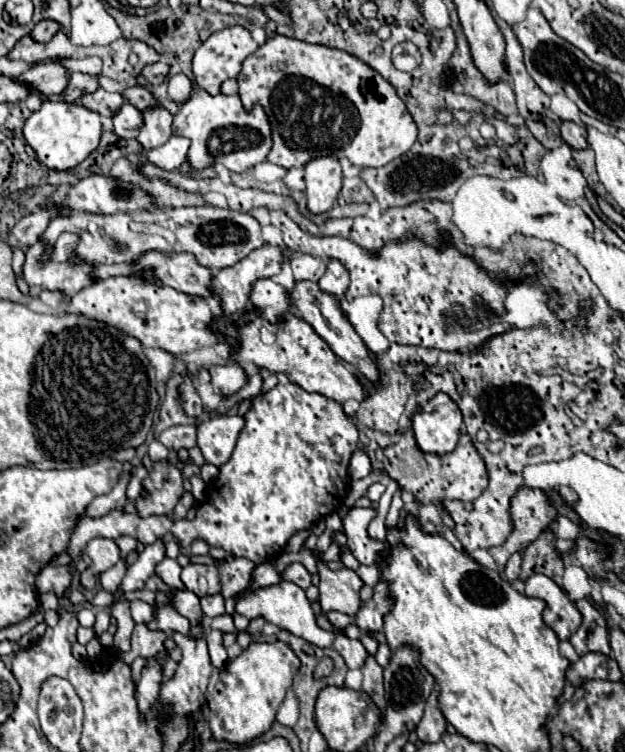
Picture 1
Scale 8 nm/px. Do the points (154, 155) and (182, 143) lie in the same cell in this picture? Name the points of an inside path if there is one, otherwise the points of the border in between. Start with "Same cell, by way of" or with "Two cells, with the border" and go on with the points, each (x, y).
Same cell, by way of (169, 149)

